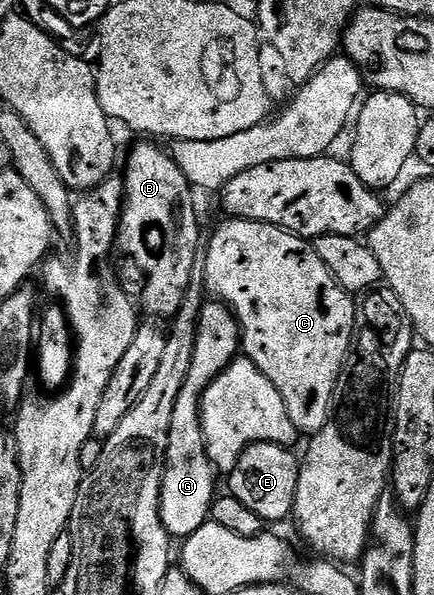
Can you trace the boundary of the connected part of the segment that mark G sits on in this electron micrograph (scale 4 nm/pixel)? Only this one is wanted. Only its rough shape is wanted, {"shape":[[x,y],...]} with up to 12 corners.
{"shape":[[224,302],[199,312],[195,352],[171,416],[161,519],[184,540],[210,521],[218,471],[201,398],[241,350]]}

